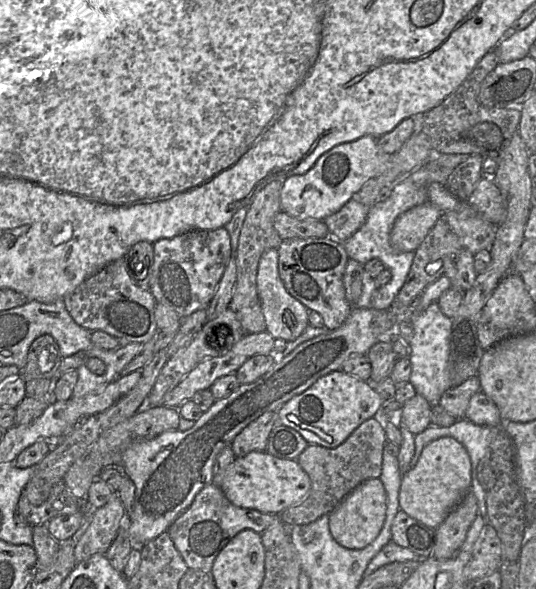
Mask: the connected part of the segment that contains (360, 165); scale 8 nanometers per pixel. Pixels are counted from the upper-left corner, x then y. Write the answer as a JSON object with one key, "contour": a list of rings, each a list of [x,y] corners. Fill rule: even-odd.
{"contour":[[[371,135],[336,145],[322,154],[306,174],[285,178],[280,192],[281,210],[296,219],[324,220],[355,198],[363,184],[377,174],[389,157]]]}

